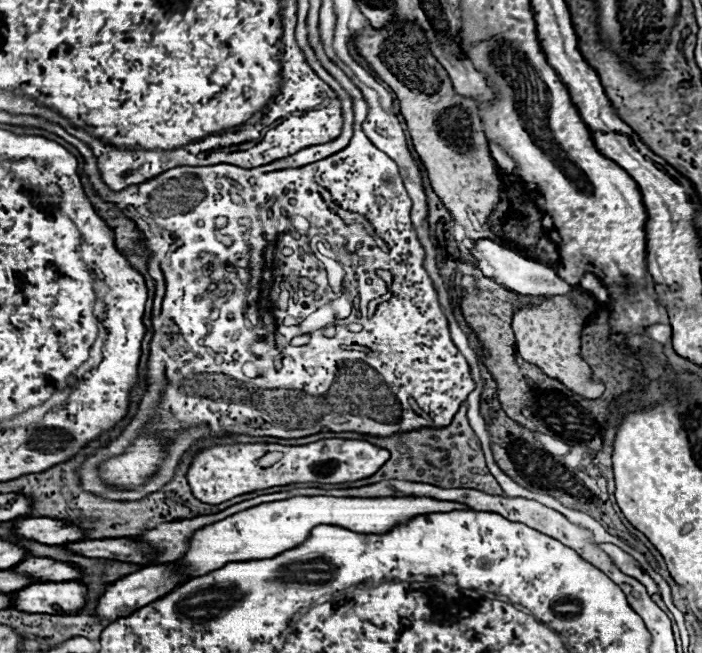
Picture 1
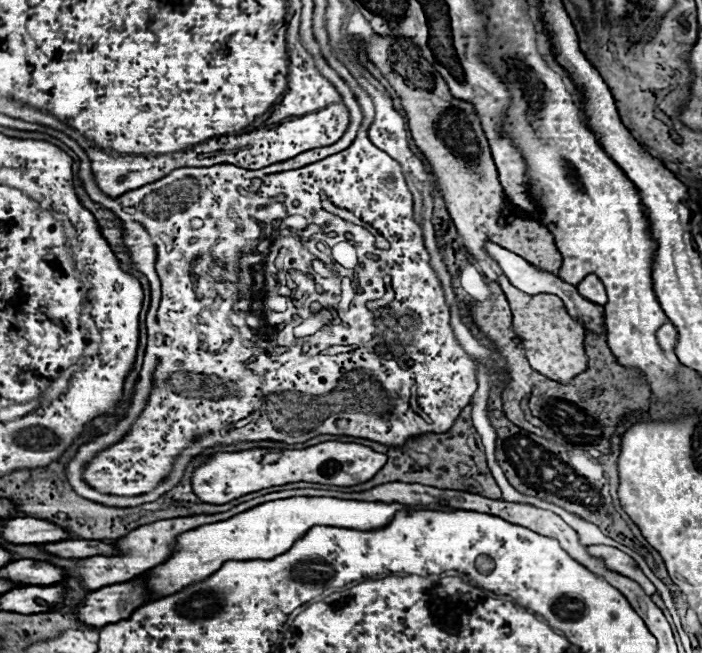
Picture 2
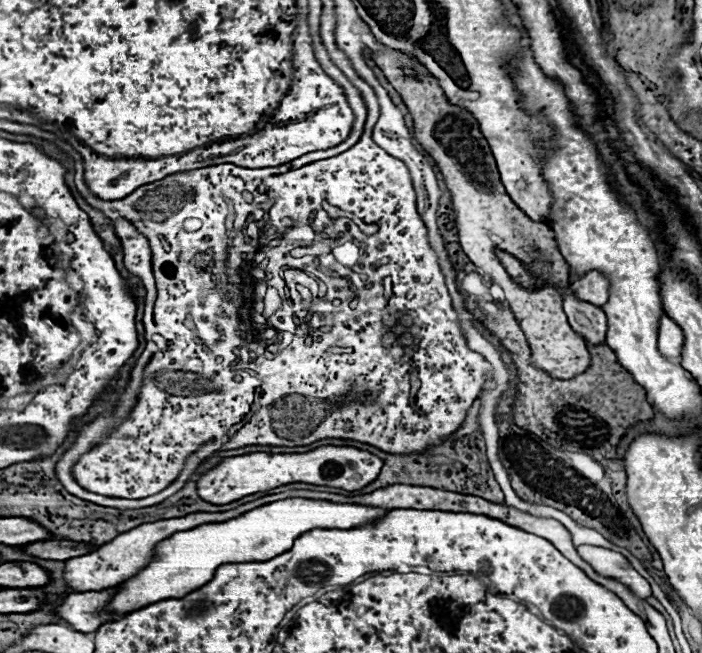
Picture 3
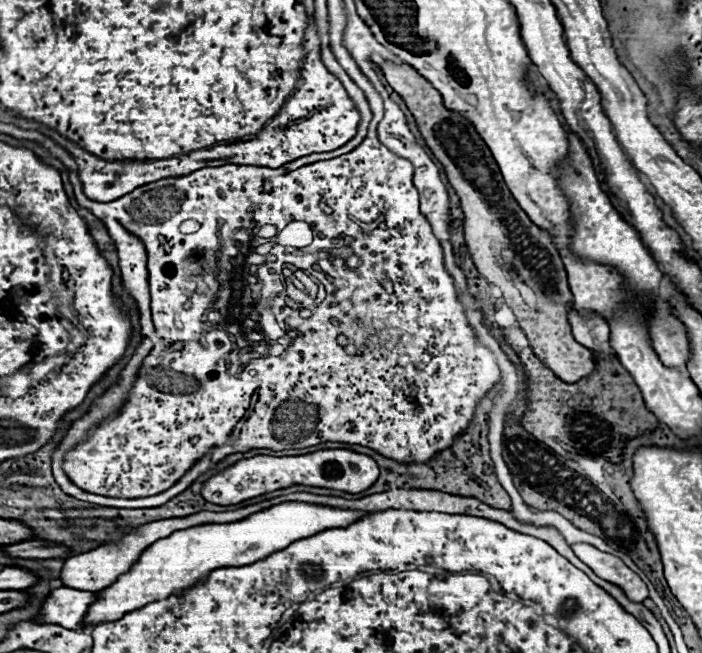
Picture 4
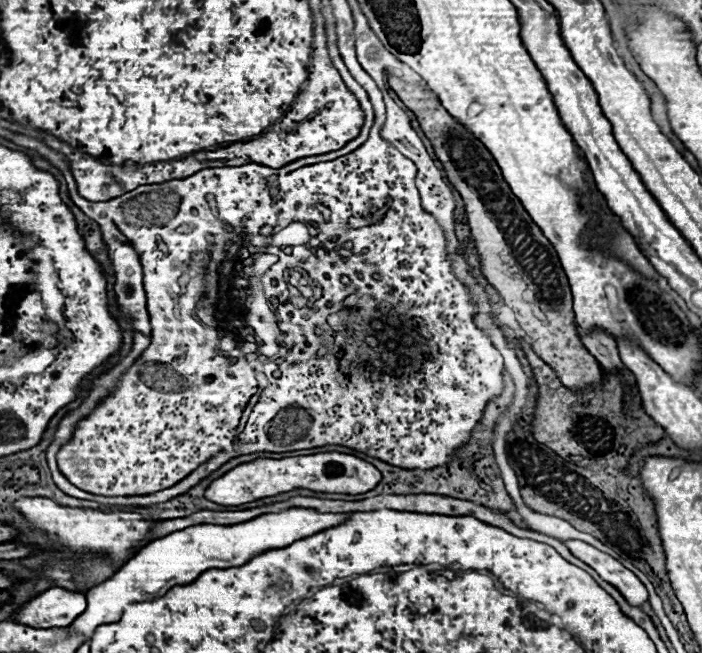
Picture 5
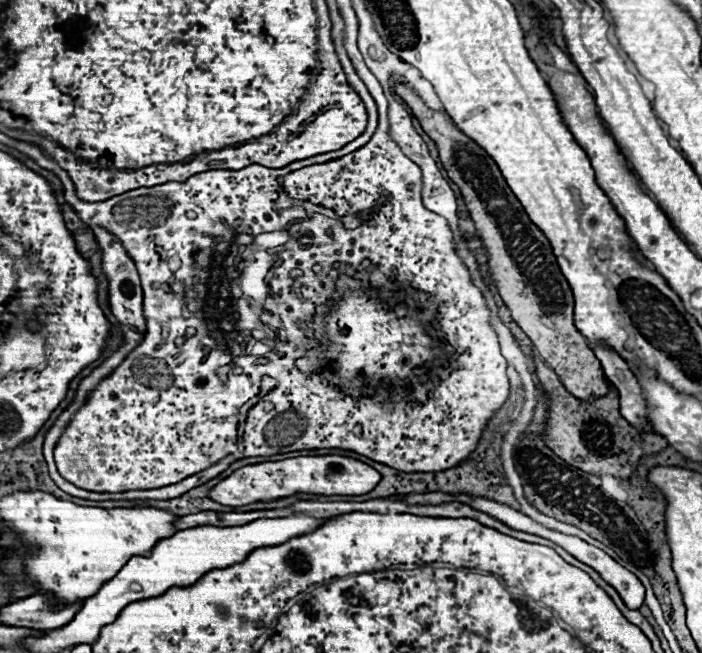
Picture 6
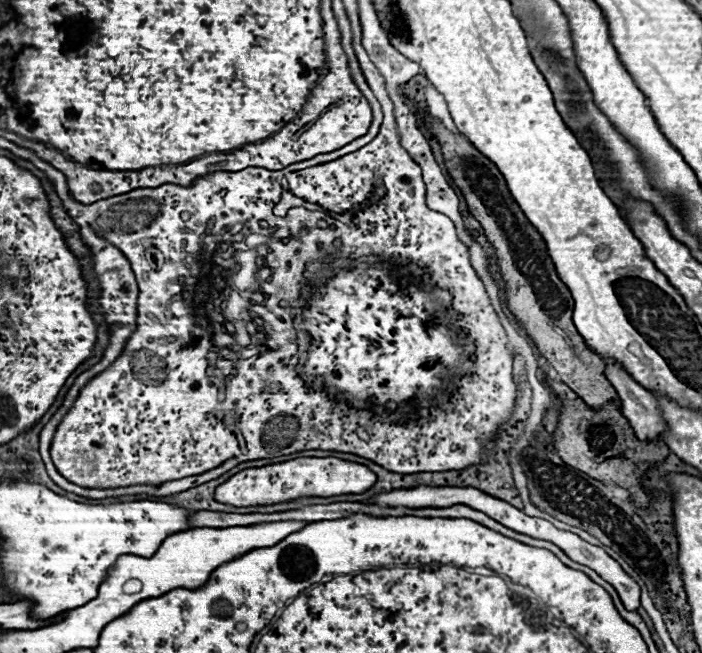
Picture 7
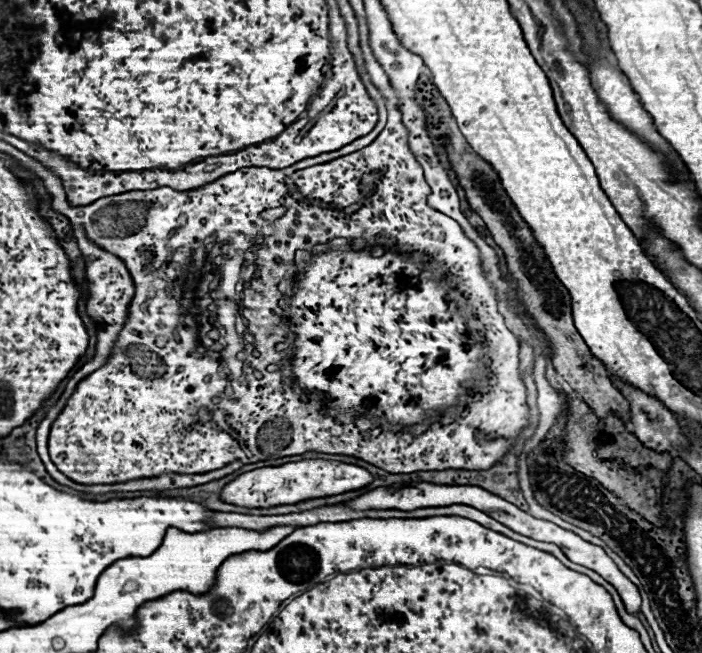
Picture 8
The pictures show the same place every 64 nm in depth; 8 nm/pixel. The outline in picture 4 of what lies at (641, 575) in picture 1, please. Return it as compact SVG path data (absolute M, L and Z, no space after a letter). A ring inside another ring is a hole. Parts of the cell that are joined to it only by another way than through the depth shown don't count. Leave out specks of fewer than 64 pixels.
M572 544L574 554L588 564L600 578L620 586L624 590L624 594L634 600L634 602L644 602L648 598L648 588L646 584L616 556L600 552L598 548L590 546L590 544Z

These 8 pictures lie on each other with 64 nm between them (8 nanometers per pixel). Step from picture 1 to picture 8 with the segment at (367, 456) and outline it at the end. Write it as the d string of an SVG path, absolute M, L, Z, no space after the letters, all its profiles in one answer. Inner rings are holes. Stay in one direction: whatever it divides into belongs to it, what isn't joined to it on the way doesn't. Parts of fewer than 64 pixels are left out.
M300 460L300 462L282 464L282 466L256 468L238 476L234 482L230 482L222 490L222 500L228 504L244 506L244 508L272 508L272 506L296 504L312 498L334 496L348 490L358 490L370 484L372 480L374 478L368 470L354 464L342 464L334 460Z

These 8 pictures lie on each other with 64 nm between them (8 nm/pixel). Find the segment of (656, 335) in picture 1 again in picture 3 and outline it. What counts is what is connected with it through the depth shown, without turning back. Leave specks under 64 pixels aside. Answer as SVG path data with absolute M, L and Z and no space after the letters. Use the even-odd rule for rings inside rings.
M662 312L660 322L658 322L658 350L668 360L680 358L682 356L682 344L684 344L682 328Z

